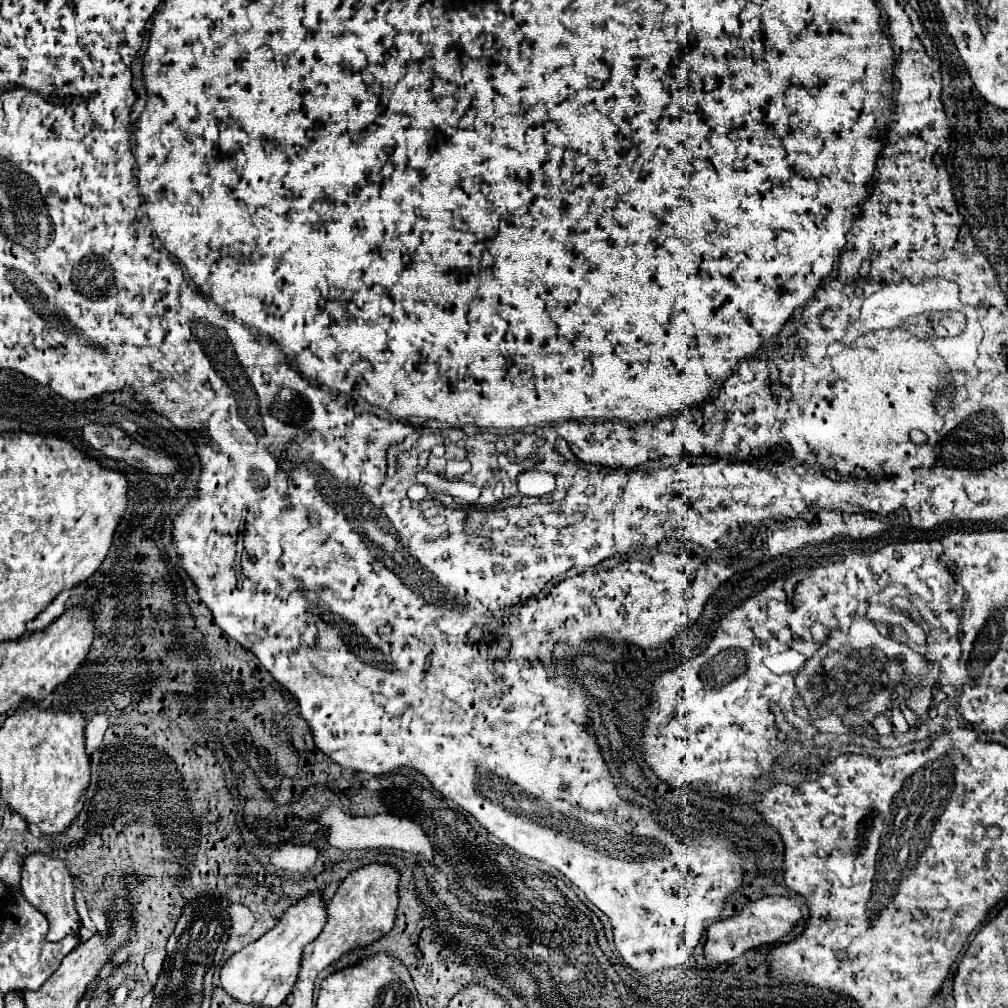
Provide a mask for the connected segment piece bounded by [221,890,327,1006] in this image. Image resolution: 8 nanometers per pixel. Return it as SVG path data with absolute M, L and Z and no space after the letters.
M315 890L305 898L297 900L293 906L289 906L269 932L265 932L259 940L247 944L243 950L235 952L223 964L221 986L235 1000L243 1004L263 1004L263 1006L281 1004L291 994L297 982L305 946L319 936L325 922L327 922L327 904L323 900L323 892Z

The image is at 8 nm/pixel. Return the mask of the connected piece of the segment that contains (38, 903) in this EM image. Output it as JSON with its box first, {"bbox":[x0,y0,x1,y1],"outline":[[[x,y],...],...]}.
{"bbox":[21,854,79,940],"outline":[[[29,854],[21,864],[21,892],[23,896],[49,920],[47,938],[61,940],[69,934],[77,934],[79,930],[79,914],[73,902],[73,876],[63,860],[51,858],[47,854]]]}

